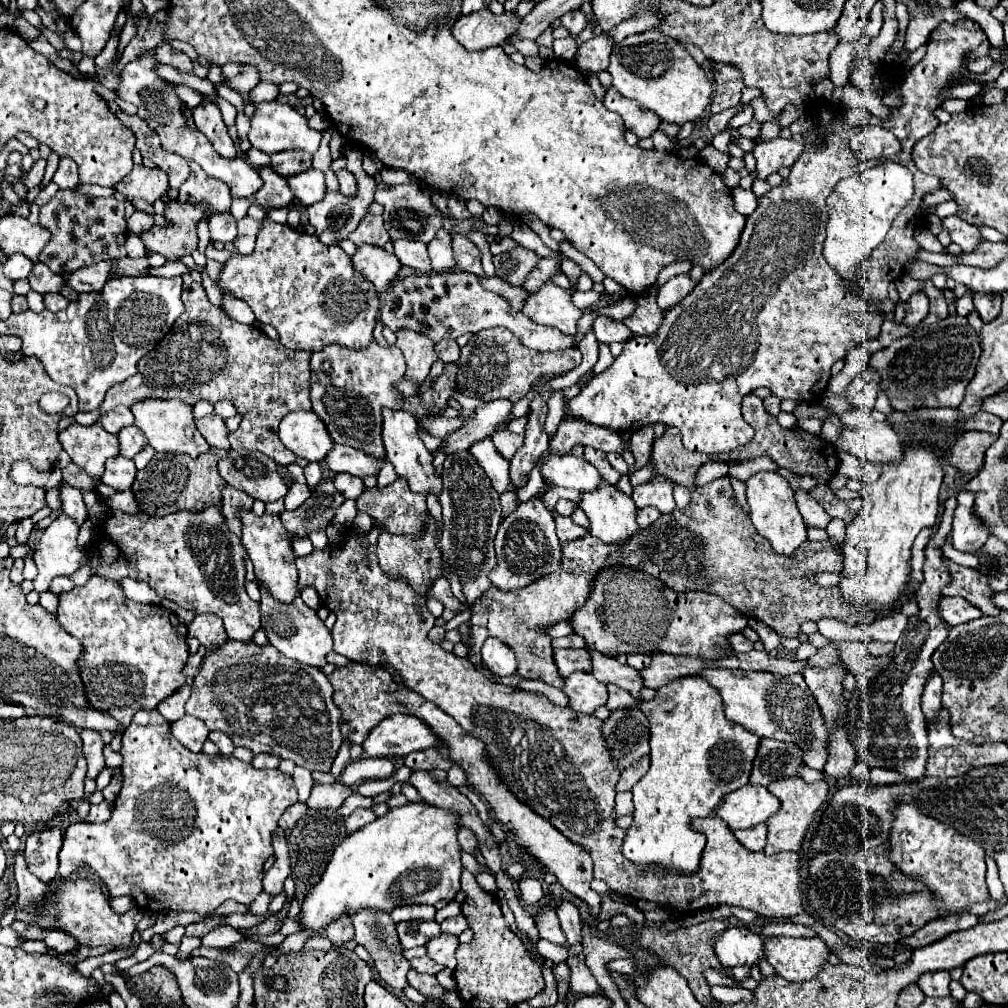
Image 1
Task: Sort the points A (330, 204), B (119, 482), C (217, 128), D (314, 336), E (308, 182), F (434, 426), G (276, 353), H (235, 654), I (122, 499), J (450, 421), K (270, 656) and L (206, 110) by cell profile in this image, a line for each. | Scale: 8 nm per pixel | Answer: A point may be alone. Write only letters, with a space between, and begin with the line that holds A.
A
B
C L
D
E
F J
G
H K
I

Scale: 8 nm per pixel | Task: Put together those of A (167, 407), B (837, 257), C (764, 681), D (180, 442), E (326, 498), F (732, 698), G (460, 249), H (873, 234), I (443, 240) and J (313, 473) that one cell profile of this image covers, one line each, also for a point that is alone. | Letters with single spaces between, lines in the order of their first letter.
A D
B H
C F
E
G
I
J

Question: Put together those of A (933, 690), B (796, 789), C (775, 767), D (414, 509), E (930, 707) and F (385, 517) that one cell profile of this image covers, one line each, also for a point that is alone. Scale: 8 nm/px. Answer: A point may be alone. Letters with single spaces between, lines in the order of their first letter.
A E
B
C
D F

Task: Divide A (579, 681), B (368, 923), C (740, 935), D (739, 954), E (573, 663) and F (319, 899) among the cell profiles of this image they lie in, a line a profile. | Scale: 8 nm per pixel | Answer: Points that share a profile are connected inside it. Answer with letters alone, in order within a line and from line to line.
A
B
C D
E
F

